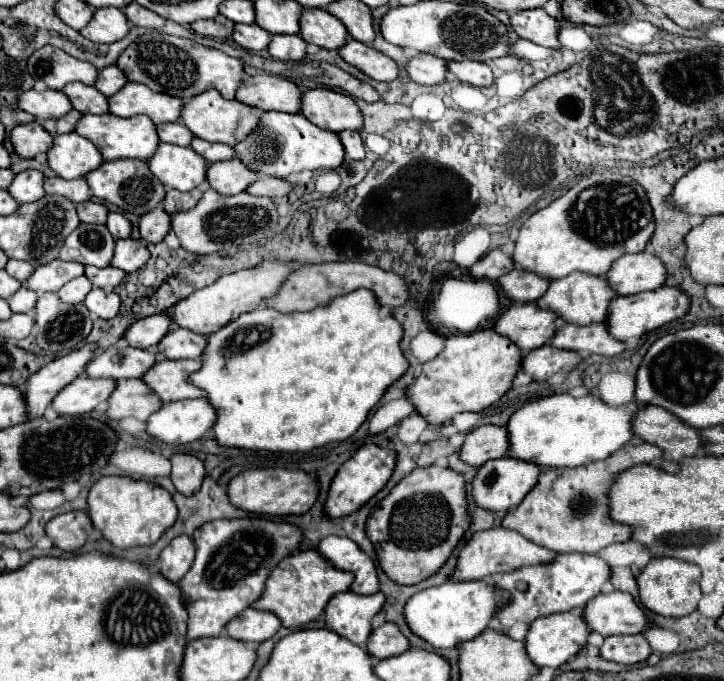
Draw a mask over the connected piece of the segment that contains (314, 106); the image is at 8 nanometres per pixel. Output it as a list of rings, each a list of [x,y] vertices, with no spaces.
[[[326,87],[306,91],[302,95],[300,113],[316,127],[322,127],[334,133],[340,133],[346,129],[356,131],[362,127],[362,113],[354,103],[354,99]]]

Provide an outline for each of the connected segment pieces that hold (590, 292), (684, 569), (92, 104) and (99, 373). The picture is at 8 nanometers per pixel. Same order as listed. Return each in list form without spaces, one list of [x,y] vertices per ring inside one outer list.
[[[570,273],[568,277],[550,281],[550,289],[538,299],[538,305],[558,313],[558,317],[566,323],[588,325],[588,323],[606,321],[608,307],[610,307],[610,301],[614,297],[616,297],[616,291],[612,291],[612,287],[608,285],[608,281],[604,277],[584,275],[584,273]]]
[[[652,557],[650,563],[638,575],[640,601],[650,611],[664,615],[664,617],[678,617],[678,613],[690,615],[692,611],[696,611],[698,601],[702,597],[698,583],[700,583],[700,567],[698,565],[680,561],[680,559],[672,559],[672,557]]]
[[[68,83],[64,89],[64,95],[68,95],[72,109],[84,113],[94,113],[94,115],[102,115],[108,113],[108,99],[96,91],[96,87],[90,85],[82,85],[82,83]]]
[[[108,347],[106,351],[98,353],[96,359],[90,361],[86,367],[88,377],[112,377],[112,379],[126,379],[126,377],[142,377],[148,367],[158,361],[158,353],[154,349],[136,349],[136,347]]]

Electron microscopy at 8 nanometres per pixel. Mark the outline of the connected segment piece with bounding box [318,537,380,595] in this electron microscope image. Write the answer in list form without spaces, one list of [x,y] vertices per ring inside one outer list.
[[[324,537],[318,545],[318,551],[338,569],[350,571],[356,575],[352,591],[360,595],[370,595],[380,591],[378,573],[372,557],[368,557],[352,539],[346,537]]]

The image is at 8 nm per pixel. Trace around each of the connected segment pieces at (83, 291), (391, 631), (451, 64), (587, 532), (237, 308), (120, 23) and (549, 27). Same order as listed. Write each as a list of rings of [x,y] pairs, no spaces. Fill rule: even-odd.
[[[82,275],[82,277],[76,277],[76,279],[68,281],[68,283],[58,291],[58,297],[60,297],[64,303],[80,303],[80,301],[84,301],[84,297],[88,295],[90,289],[92,289],[92,283]]]
[[[386,621],[382,627],[374,629],[370,635],[370,641],[368,641],[368,653],[378,661],[384,657],[400,655],[408,647],[410,647],[408,639],[400,633],[398,625],[390,623],[390,621]]]
[[[446,61],[448,73],[462,83],[470,83],[474,87],[488,87],[492,85],[492,71],[486,63],[478,61]]]
[[[650,443],[626,445],[626,449],[616,451],[604,461],[588,463],[584,467],[568,467],[568,471],[544,469],[540,473],[538,485],[522,499],[522,503],[512,509],[502,525],[522,533],[526,539],[534,541],[540,547],[552,549],[556,553],[598,553],[600,549],[612,543],[630,541],[634,527],[616,523],[610,519],[608,493],[610,485],[616,481],[616,475],[622,471],[640,465],[652,463],[662,457],[662,451]]]
[[[262,261],[256,267],[250,269],[242,269],[230,275],[222,275],[216,283],[212,283],[210,287],[204,287],[200,291],[196,291],[194,295],[178,301],[172,309],[168,309],[168,315],[174,323],[174,327],[186,327],[194,333],[202,333],[202,335],[212,335],[212,331],[218,331],[220,325],[228,325],[232,319],[238,319],[244,311],[254,311],[258,307],[264,305],[264,299],[268,299],[268,295],[276,295],[276,291],[280,289],[280,283],[284,283],[284,279],[288,279],[288,271],[296,271],[296,267],[300,267],[304,263],[294,263],[294,261]]]
[[[104,7],[100,11],[94,11],[90,23],[80,29],[80,33],[94,43],[114,43],[120,41],[128,29],[130,25],[122,11],[116,11],[116,7]]]
[[[542,9],[516,11],[510,15],[510,25],[518,37],[528,39],[548,49],[560,49],[558,43],[558,21],[546,15]]]

